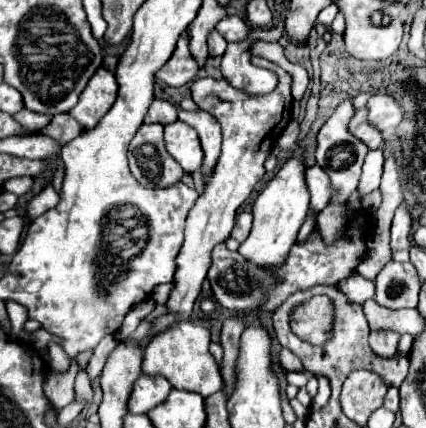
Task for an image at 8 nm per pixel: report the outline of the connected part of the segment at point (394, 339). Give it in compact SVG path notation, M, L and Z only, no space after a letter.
M373 330L369 336L369 344L373 348L373 352L377 356L383 358L391 358L397 354L397 346L399 346L399 334L395 334L393 330Z

